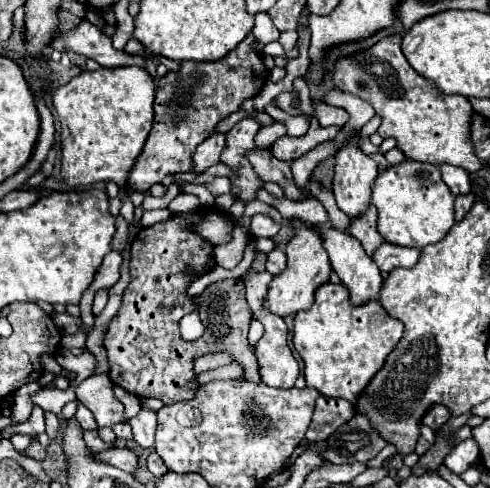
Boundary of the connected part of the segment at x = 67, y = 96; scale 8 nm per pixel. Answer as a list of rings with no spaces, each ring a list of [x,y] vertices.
[[[124,66],[82,72],[54,92],[54,108],[62,124],[62,178],[68,186],[88,186],[112,180],[124,192],[128,172],[136,162],[136,156],[142,152],[144,140],[152,128],[154,90],[154,78],[146,72],[146,68]]]

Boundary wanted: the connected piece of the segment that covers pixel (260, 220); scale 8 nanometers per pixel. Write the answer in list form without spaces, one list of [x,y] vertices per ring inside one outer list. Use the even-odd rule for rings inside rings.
[[[256,214],[251,219],[250,233],[256,238],[274,238],[278,234],[278,224],[268,214]]]

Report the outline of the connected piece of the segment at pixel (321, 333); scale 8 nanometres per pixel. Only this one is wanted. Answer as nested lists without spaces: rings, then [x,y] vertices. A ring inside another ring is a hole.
[[[326,282],[316,290],[316,302],[310,310],[294,318],[294,348],[304,360],[306,386],[316,388],[328,398],[354,402],[370,378],[382,368],[388,352],[402,338],[404,324],[384,312],[378,300],[354,306],[344,284]]]

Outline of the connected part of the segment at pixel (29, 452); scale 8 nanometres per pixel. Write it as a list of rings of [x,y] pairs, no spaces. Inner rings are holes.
[[[32,440],[30,446],[28,446],[26,450],[22,450],[20,454],[22,454],[22,456],[28,456],[28,458],[32,458],[32,460],[36,460],[36,462],[42,462],[42,460],[46,458],[46,448],[44,448],[38,440]]]

